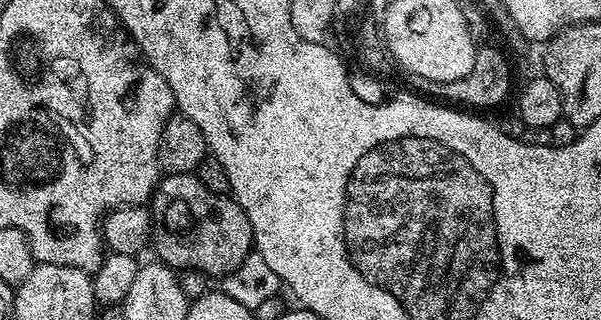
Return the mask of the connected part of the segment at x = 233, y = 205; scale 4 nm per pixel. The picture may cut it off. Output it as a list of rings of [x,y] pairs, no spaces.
[[[195,173],[166,174],[155,186],[149,208],[153,222],[151,239],[156,253],[154,256],[175,271],[196,269],[208,278],[223,279],[228,273],[237,271],[246,257],[253,252],[255,240],[249,215],[245,215],[245,211],[234,197],[209,191],[209,187],[205,187],[205,183],[201,183]]]

